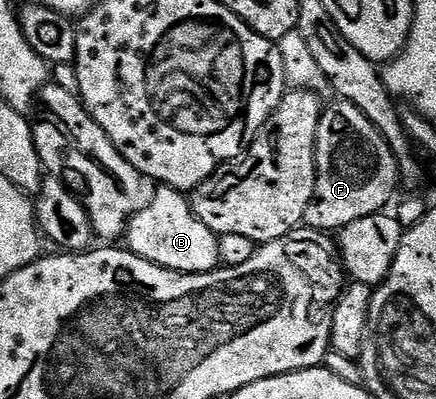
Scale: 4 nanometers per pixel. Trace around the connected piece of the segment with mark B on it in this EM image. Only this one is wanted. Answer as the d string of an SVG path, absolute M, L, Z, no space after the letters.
M156 188L149 200L127 223L126 248L138 257L178 273L209 273L219 265L219 237L193 215L180 190Z

